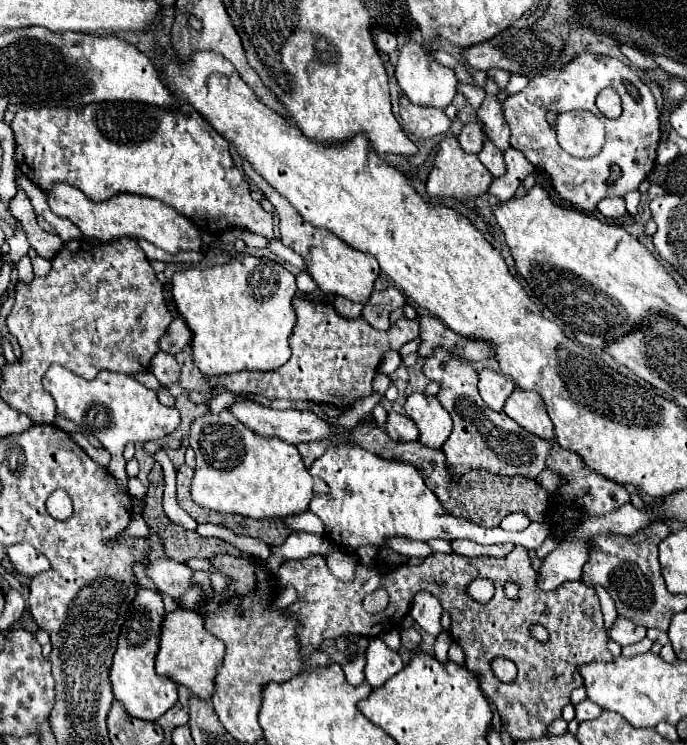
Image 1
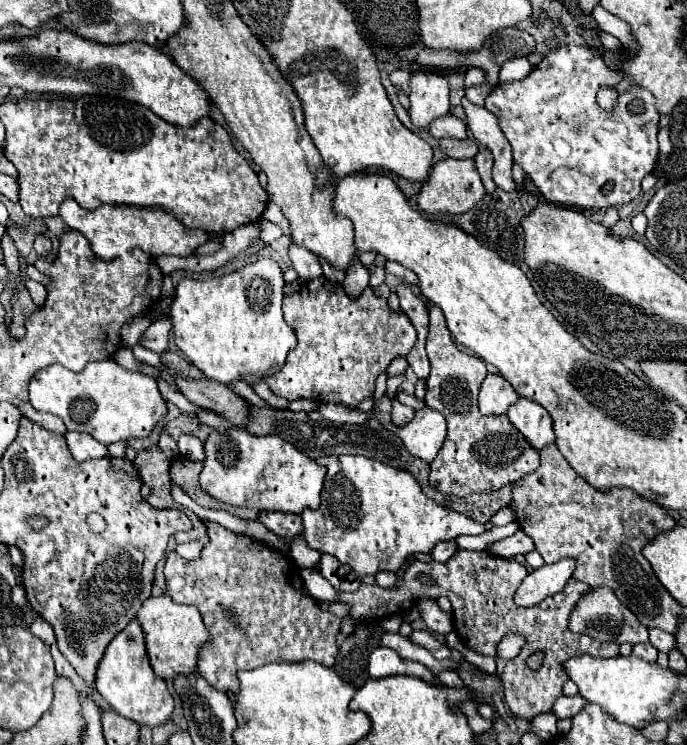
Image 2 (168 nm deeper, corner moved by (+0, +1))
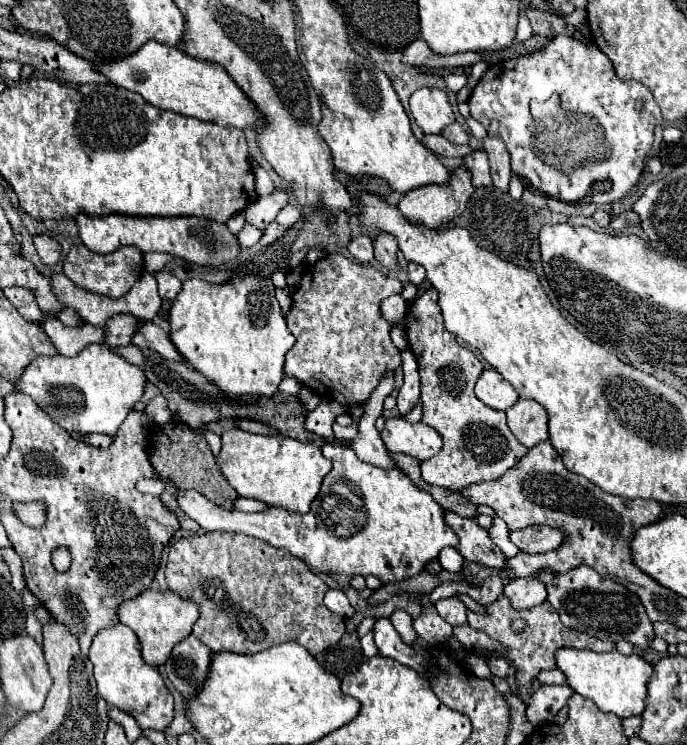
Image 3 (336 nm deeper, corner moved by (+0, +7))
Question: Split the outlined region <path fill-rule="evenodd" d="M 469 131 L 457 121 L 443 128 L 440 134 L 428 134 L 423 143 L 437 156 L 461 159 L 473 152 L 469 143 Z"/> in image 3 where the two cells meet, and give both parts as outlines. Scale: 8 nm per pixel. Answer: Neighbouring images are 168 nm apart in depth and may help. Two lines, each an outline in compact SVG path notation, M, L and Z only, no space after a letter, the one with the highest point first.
M457 121L452 122L448 126L445 126L441 132L444 138L450 143L466 145L469 143L469 131L465 125L461 125Z
M428 134L423 138L423 143L430 149L432 153L437 156L444 156L448 158L459 157L461 159L468 156L473 152L471 146L468 144L454 144L450 143L447 138L444 138L442 134Z

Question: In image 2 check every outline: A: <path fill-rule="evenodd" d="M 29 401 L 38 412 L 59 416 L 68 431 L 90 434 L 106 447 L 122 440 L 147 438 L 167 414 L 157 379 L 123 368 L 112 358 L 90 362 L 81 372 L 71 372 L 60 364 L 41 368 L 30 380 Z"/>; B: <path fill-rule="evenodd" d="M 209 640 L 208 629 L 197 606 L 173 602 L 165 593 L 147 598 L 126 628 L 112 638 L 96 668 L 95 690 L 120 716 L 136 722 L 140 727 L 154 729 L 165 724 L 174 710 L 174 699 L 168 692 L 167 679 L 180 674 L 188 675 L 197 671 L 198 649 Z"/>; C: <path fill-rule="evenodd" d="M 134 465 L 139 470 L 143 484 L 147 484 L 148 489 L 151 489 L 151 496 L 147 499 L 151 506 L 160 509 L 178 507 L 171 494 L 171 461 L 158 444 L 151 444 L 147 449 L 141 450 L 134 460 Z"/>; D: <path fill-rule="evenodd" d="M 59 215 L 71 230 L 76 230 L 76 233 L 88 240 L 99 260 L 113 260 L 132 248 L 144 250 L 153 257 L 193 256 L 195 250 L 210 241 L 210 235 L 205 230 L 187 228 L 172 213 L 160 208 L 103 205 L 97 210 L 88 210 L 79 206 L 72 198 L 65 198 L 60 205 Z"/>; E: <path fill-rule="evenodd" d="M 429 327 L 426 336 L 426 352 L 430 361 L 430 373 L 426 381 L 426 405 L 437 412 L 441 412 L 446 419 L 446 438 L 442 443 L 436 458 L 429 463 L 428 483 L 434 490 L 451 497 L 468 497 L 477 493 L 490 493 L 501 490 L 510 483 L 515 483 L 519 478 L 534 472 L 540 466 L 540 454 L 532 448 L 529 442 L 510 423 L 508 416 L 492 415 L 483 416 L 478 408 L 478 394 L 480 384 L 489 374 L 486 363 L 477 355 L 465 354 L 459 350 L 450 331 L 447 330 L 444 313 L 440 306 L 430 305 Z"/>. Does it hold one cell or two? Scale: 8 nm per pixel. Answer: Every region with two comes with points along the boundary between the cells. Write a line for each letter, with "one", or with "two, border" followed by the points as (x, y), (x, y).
A: one
B: two, border (135, 616), (143, 633), (145, 652), (151, 670), (158, 678), (162, 678), (165, 681)
C: one
D: one
E: one

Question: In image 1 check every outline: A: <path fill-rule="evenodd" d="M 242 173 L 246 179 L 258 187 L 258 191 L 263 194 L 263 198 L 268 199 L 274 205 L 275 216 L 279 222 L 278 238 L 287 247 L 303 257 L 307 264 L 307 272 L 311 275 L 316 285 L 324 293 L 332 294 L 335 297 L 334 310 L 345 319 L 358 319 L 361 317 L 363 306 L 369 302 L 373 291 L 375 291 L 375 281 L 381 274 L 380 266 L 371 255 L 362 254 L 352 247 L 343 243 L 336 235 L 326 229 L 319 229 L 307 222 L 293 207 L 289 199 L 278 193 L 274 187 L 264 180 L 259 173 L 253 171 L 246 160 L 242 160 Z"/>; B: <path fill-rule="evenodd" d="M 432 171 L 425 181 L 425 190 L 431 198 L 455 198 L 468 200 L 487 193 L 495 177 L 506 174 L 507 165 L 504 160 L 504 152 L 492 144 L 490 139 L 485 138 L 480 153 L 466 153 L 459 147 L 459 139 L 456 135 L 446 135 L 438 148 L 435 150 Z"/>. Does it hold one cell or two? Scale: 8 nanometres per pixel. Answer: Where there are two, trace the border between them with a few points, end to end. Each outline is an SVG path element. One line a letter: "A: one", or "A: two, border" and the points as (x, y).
A: two, border (334, 296), (345, 297), (353, 302), (358, 302), (362, 306)
B: two, border (477, 153), (477, 157), (493, 177)

